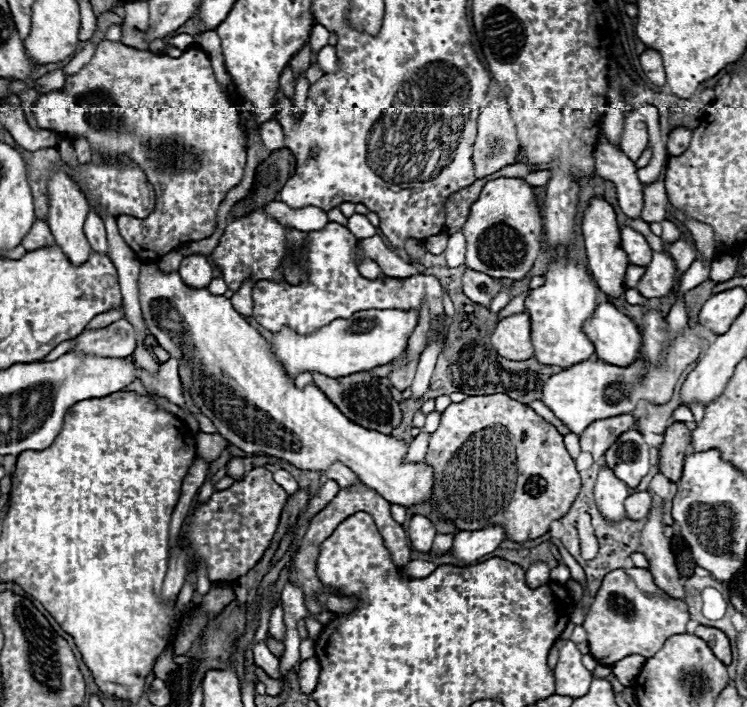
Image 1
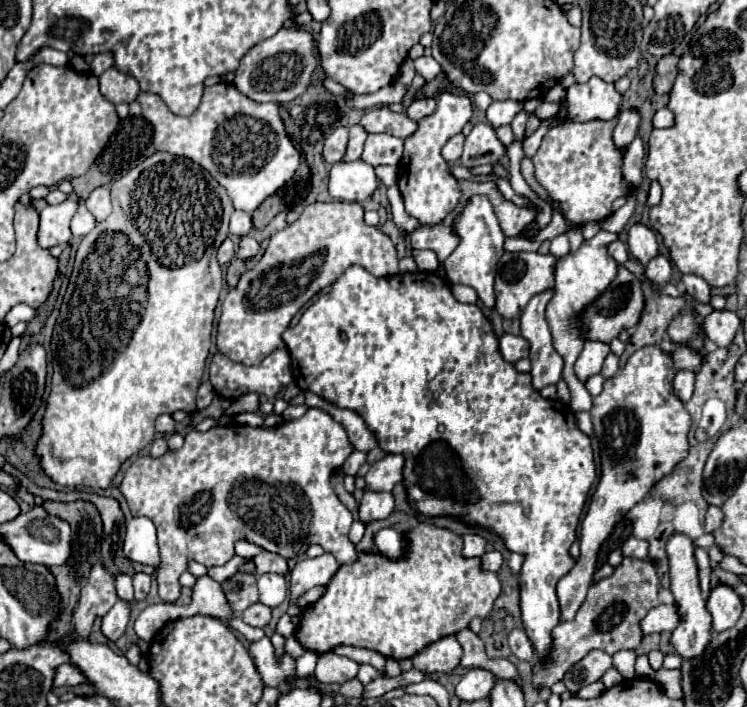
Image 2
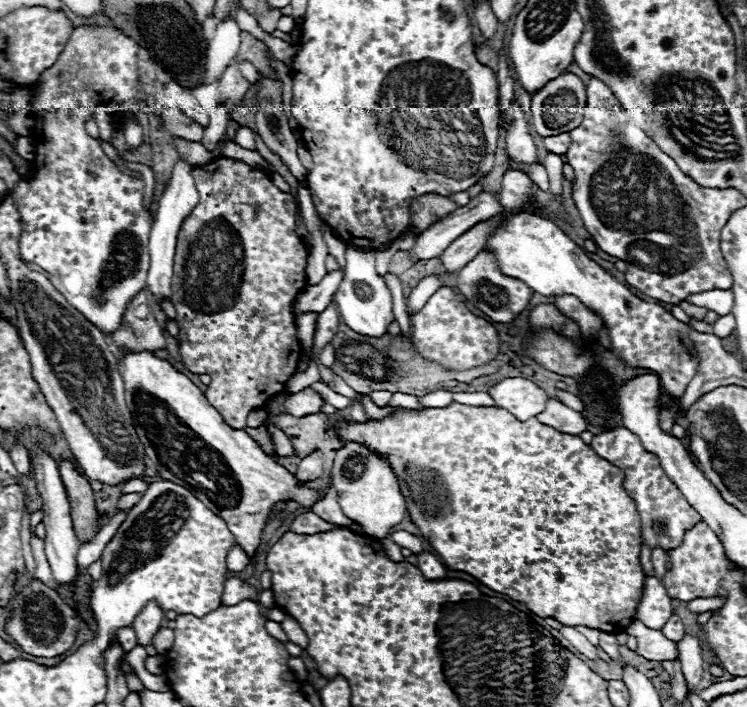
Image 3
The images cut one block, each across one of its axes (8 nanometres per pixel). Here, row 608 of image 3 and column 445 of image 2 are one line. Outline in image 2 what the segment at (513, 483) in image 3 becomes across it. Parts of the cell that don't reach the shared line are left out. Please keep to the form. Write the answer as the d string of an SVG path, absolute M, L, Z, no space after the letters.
M422 524L416 526L406 540L408 552L402 562L388 560L380 554L360 552L356 564L344 564L338 568L338 572L326 586L324 596L304 610L302 624L296 630L296 638L300 640L300 644L304 644L304 648L316 654L324 654L340 644L350 644L376 650L386 658L404 660L412 658L428 644L456 634L460 628L466 628L472 618L478 616L484 620L490 616L492 604L500 594L500 580L494 572L484 572L480 568L480 558L462 558L460 536L450 530Z

